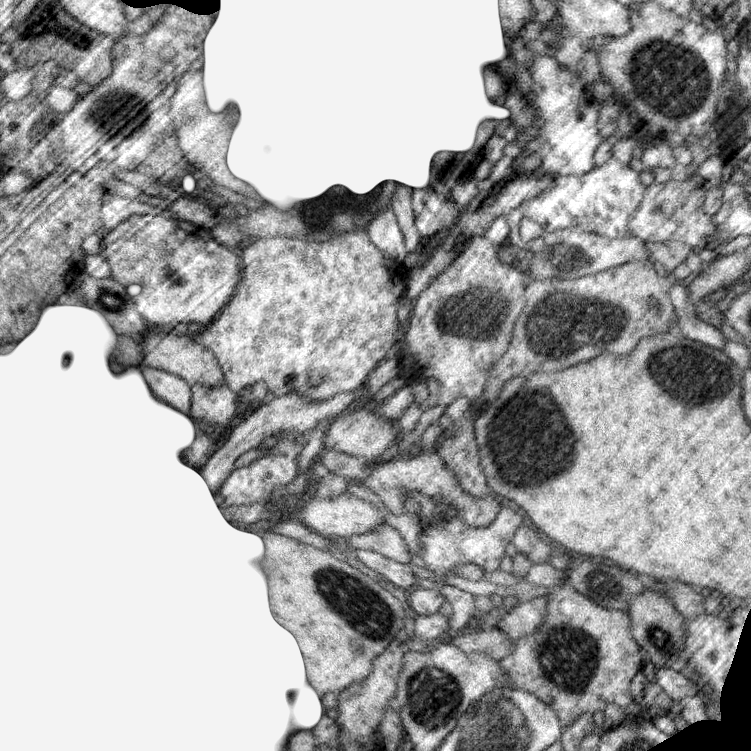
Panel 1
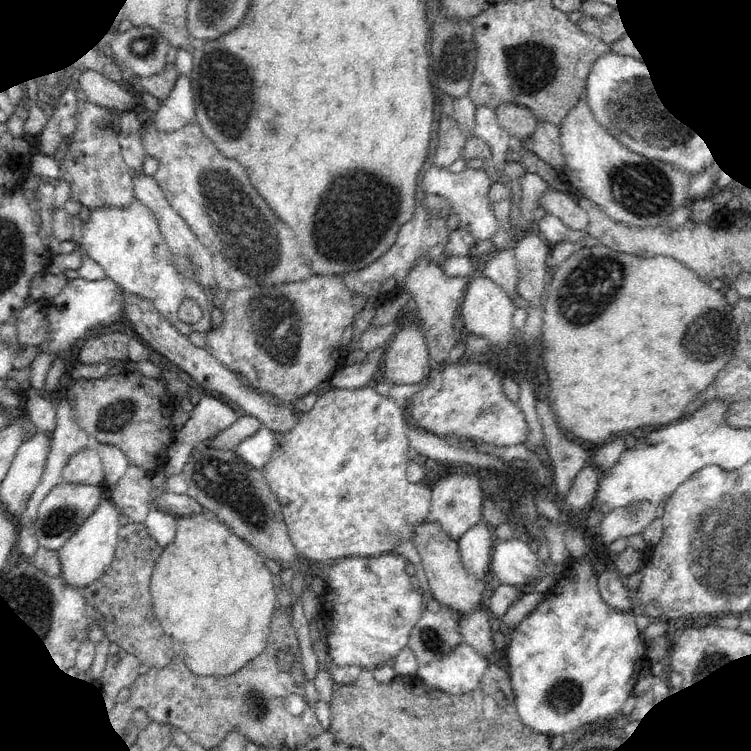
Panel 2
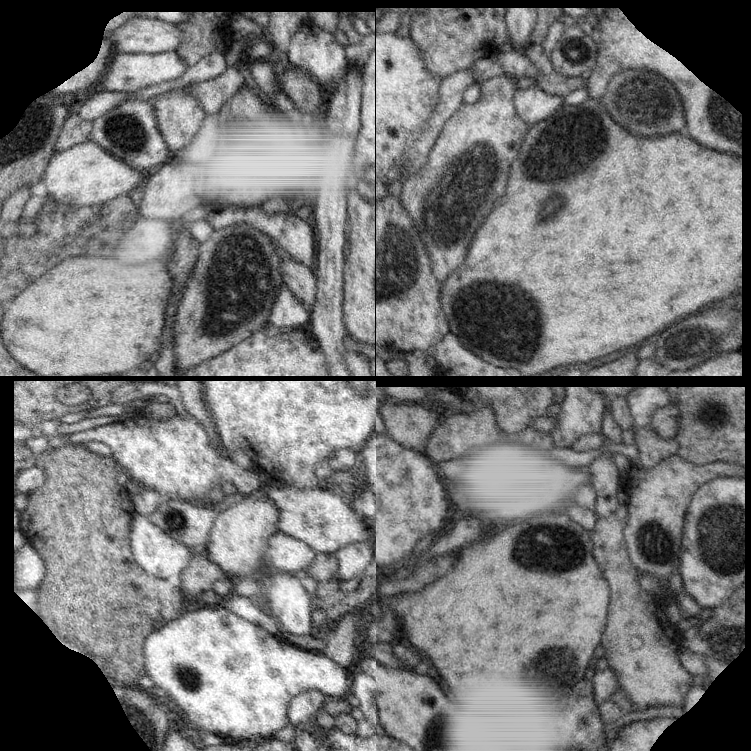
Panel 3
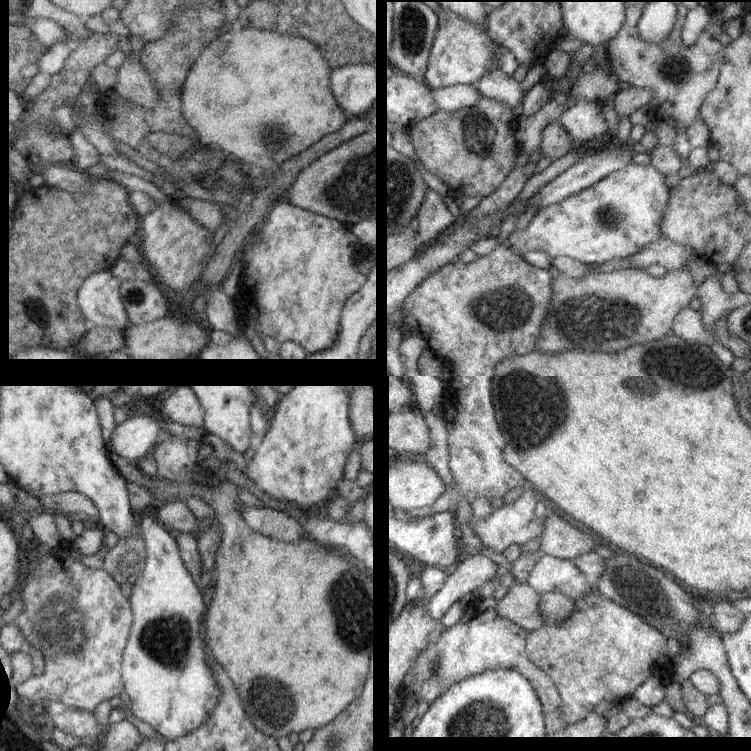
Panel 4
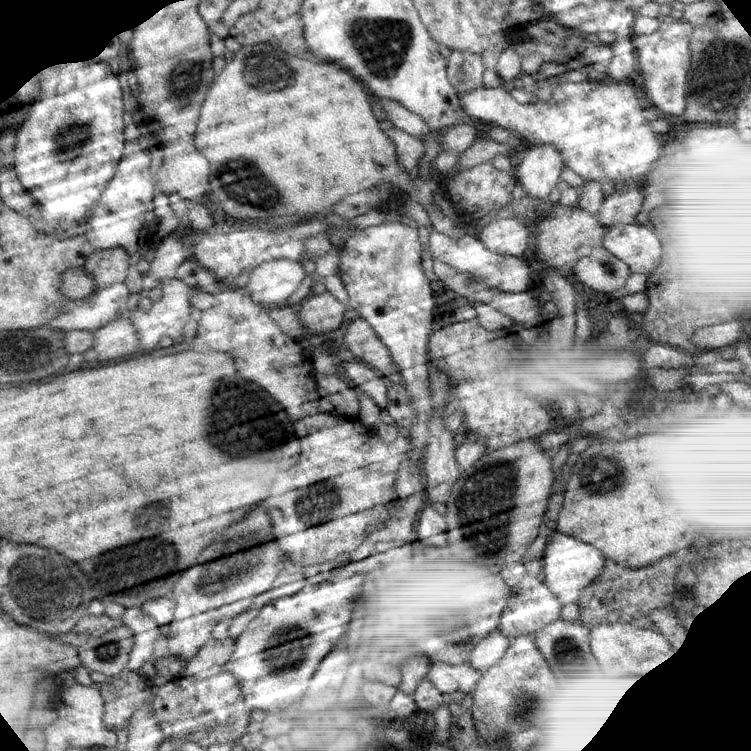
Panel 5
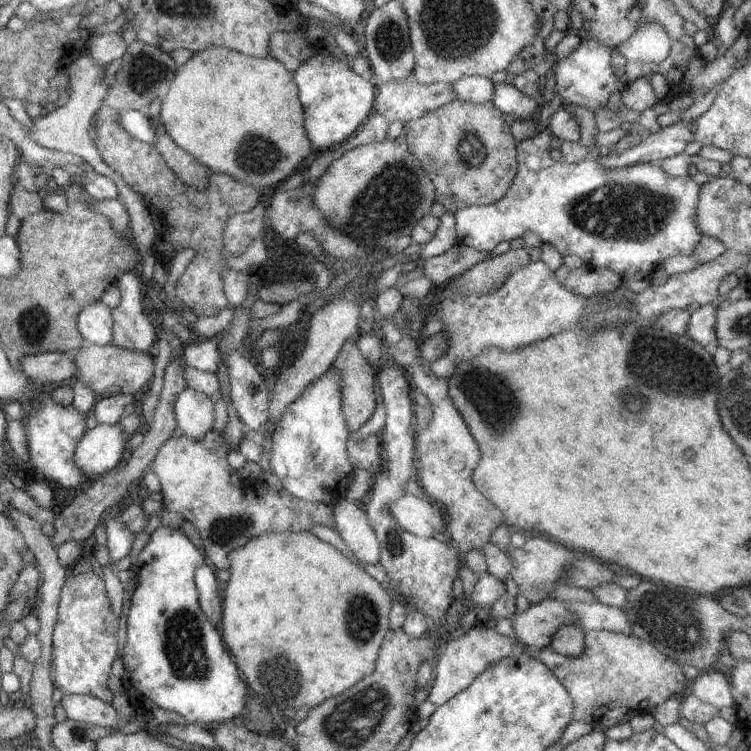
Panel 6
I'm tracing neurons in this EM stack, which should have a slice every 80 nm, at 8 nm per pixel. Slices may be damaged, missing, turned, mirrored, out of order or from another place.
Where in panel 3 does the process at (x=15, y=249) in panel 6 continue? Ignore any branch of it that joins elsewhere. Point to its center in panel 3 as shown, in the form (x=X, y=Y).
(x=27, y=567)

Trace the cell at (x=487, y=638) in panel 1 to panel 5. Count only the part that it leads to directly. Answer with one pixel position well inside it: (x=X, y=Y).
(x=106, y=266)

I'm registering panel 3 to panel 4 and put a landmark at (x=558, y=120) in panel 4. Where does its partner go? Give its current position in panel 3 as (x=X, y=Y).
(x=290, y=66)

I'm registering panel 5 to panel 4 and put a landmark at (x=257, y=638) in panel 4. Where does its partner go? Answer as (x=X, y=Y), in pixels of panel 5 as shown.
(x=317, y=108)

